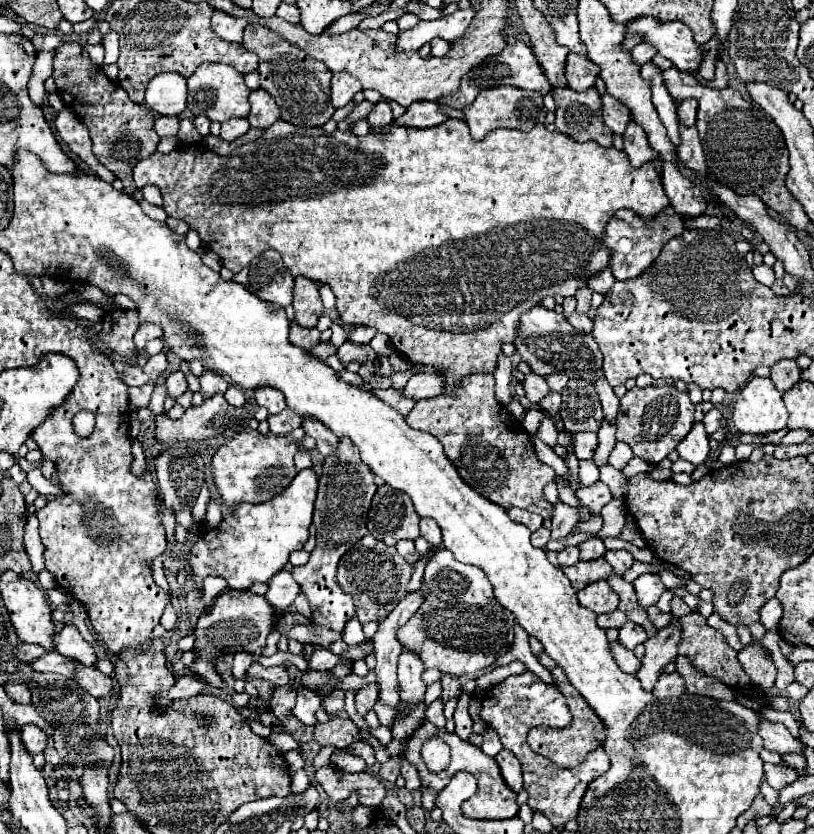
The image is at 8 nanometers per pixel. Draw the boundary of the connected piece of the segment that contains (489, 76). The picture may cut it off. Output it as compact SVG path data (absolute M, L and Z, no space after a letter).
M510 37L506 51L502 51L498 55L492 55L490 59L486 59L478 67L474 67L474 71L470 71L470 75L464 75L462 87L454 95L442 97L440 103L452 105L456 109L462 109L462 107L470 105L478 97L478 93L482 89L486 89L486 87L500 87L500 85L512 85L512 87L518 87L518 89L530 89L530 91L538 91L542 95L550 93L550 83L548 83L542 67L538 65L532 49L524 41L520 41L516 37Z

